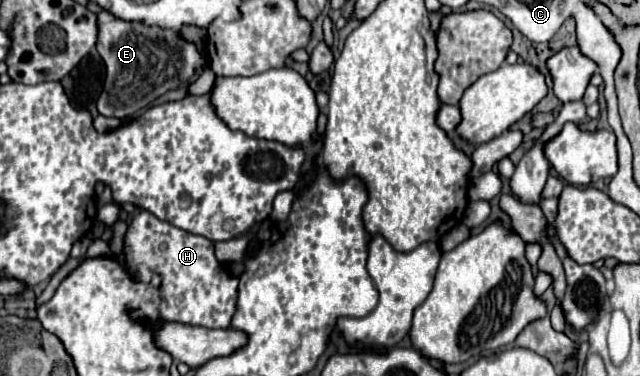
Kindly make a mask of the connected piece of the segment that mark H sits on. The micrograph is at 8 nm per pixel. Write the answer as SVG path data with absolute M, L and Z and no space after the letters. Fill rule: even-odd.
M139 211L123 237L123 255L125 269L133 279L141 283L151 283L153 277L161 279L157 291L157 309L161 319L209 329L227 329L231 325L239 281L231 279L219 265L209 239L161 221L149 211Z

